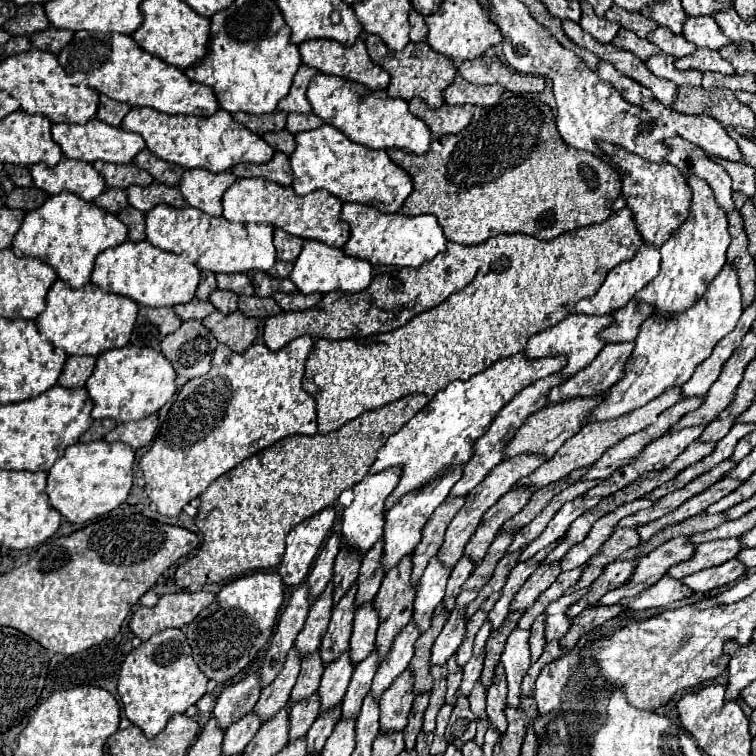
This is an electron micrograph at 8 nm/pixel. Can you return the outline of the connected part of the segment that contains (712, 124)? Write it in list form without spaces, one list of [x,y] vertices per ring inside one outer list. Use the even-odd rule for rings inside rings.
[[[672,113],[672,121],[670,121],[670,127],[686,141],[692,141],[694,145],[698,145],[700,149],[704,149],[708,155],[712,157],[720,157],[720,159],[728,159],[728,161],[742,161],[742,153],[738,149],[736,143],[732,143],[732,137],[724,131],[724,127],[708,117],[708,115],[678,115],[678,121],[674,121],[674,113]]]

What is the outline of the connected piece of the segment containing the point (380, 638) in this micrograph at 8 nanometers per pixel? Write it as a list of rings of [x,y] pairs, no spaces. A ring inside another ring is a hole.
[[[412,553],[400,559],[392,571],[382,579],[380,591],[376,595],[376,611],[380,615],[380,627],[376,635],[376,651],[384,659],[392,647],[398,631],[412,619],[412,603],[416,597],[416,587],[412,587]]]

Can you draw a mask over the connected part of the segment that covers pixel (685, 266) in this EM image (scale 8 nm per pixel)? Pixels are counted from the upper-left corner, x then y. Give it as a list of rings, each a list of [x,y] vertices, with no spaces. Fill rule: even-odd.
[[[696,175],[686,177],[688,187],[692,191],[690,215],[686,223],[682,223],[670,239],[666,239],[660,247],[662,251],[662,265],[656,279],[652,279],[636,297],[640,301],[648,301],[660,311],[664,317],[686,311],[700,299],[708,287],[708,283],[720,273],[726,263],[726,249],[730,245],[728,221],[722,207],[716,203],[712,189],[706,181]]]

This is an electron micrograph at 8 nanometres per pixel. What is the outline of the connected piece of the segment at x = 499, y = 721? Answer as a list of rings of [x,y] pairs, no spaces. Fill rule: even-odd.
[[[498,663],[492,685],[486,689],[486,713],[492,725],[496,725],[500,733],[504,733],[508,725],[504,707],[506,707],[506,679],[504,679],[504,667]]]

